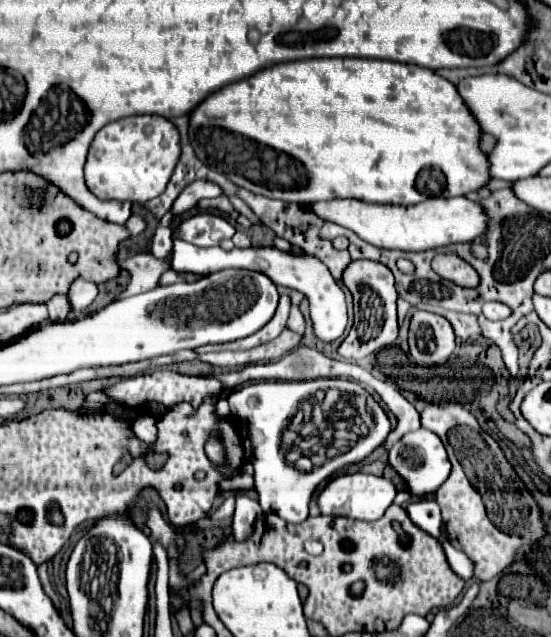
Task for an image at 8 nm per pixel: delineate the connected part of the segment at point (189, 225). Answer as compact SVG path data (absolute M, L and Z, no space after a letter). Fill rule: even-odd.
M197 214L179 224L177 238L191 242L195 246L217 246L225 238L233 238L235 228L225 218L217 214ZM213 242L213 244L209 244Z

